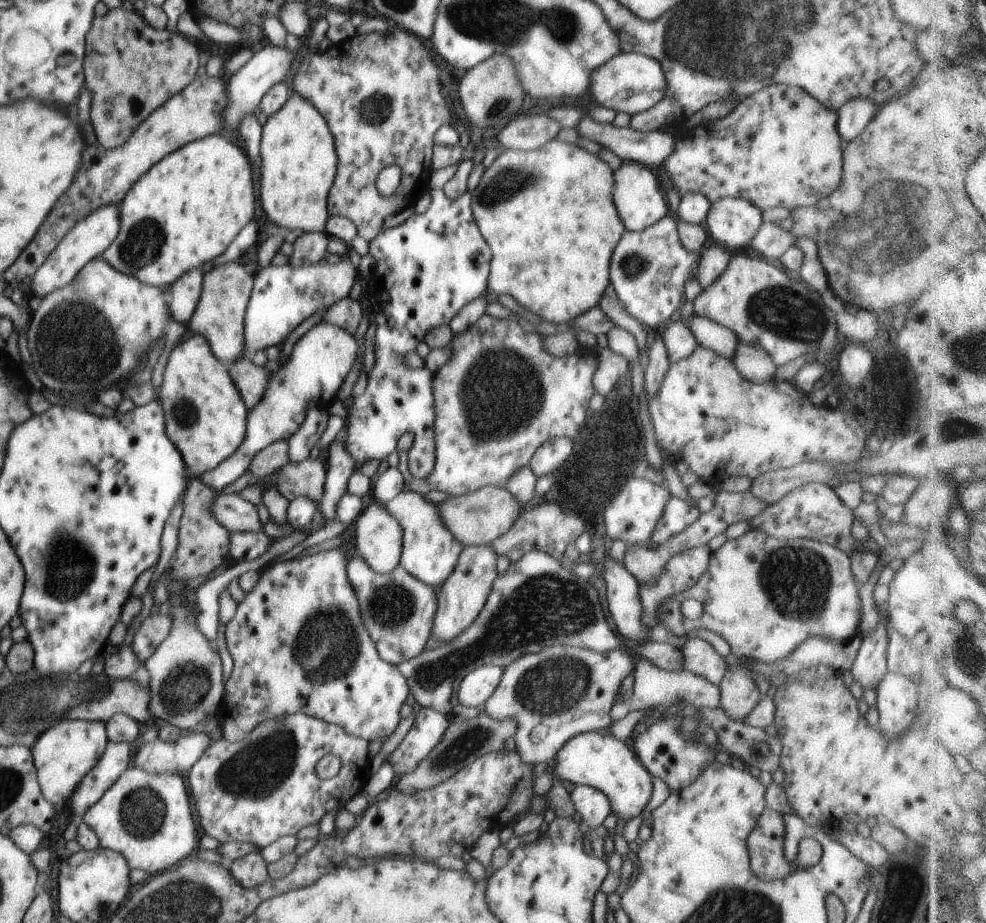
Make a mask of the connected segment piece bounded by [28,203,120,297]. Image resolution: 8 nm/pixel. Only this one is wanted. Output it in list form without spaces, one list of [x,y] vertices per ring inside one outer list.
[[[119,203],[99,207],[87,217],[80,219],[72,227],[72,230],[64,235],[56,248],[46,257],[42,266],[34,273],[28,294],[45,297],[55,290],[64,288],[73,278],[76,278],[81,268],[96,259],[96,256],[101,256],[112,244],[118,234],[119,224]]]

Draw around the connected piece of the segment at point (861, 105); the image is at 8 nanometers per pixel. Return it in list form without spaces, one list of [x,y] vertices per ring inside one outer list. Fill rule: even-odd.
[[[858,97],[846,101],[838,110],[837,120],[842,143],[845,145],[855,139],[879,110],[879,104],[870,97]]]

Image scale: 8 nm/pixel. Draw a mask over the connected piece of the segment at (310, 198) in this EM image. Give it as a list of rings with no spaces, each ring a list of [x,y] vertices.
[[[296,92],[292,93],[284,106],[270,115],[262,127],[260,158],[260,202],[270,222],[279,226],[282,232],[324,232],[325,222],[330,216],[327,196],[335,179],[338,163],[335,140],[323,114],[309,100],[300,97]]]

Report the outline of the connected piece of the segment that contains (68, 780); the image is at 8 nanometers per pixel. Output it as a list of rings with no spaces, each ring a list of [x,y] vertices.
[[[62,719],[45,730],[30,748],[44,798],[53,805],[68,802],[75,786],[103,755],[108,741],[107,728],[102,721]]]

